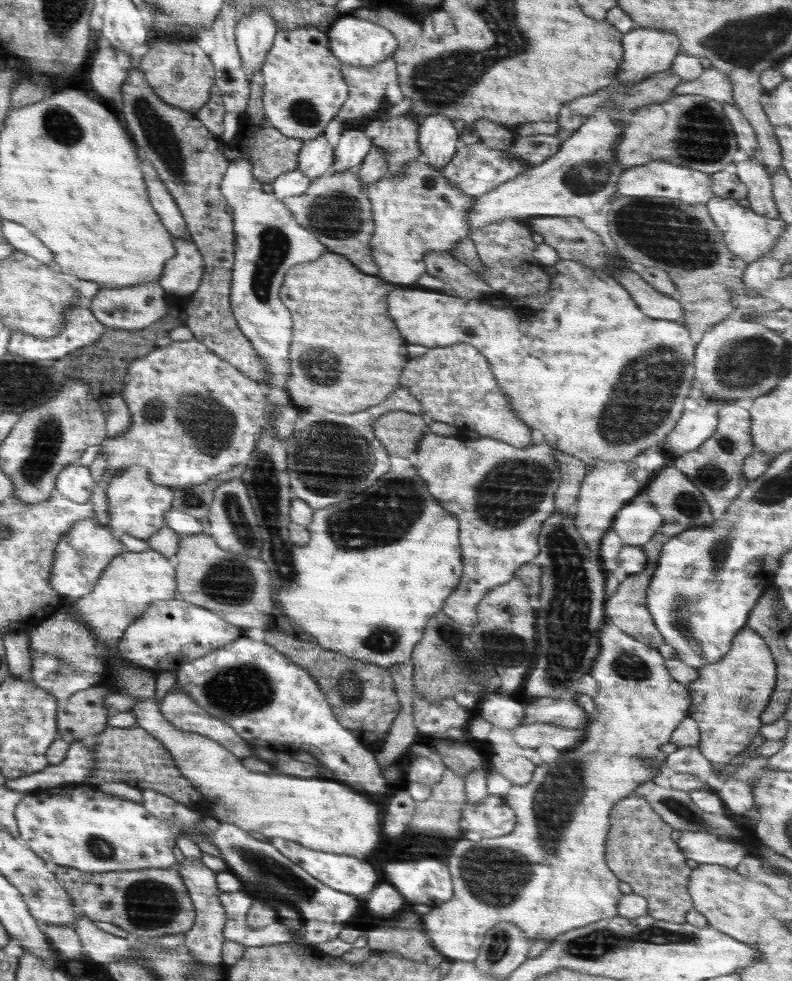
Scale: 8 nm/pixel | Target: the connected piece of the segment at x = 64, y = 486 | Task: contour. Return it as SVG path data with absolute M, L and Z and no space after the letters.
M72 465L63 469L63 473L58 477L58 482L55 483L55 488L62 496L78 504L84 504L93 494L95 482L86 466Z

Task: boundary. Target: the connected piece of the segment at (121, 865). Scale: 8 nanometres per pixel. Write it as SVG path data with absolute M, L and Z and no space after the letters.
M77 784L24 795L15 808L19 837L49 865L84 872L168 868L175 865L176 838L142 803L108 795L96 785Z

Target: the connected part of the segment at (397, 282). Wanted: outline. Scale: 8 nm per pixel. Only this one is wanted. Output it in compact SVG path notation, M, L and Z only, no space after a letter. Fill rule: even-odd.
M420 154L416 160L408 162L402 172L398 174L386 174L374 184L366 188L367 198L372 204L372 220L374 220L374 233L370 239L372 260L378 266L377 277L384 280L387 289L392 288L421 288L418 284L420 276L426 273L422 261L427 251L440 250L448 252L458 246L460 240L464 240L468 234L468 211L473 204L473 198L462 195L452 186L444 174L428 164L424 154Z

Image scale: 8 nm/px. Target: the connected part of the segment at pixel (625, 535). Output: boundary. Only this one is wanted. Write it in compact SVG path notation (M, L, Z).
M643 494L635 498L618 511L611 527L628 546L646 544L662 526L660 512L654 508L654 504Z

